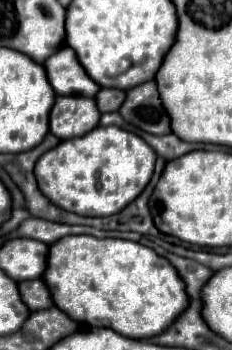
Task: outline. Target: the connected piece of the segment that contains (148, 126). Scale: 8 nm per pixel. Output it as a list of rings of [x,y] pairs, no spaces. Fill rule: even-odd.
[[[147,81],[145,85],[137,85],[127,91],[127,99],[119,109],[121,117],[131,125],[153,133],[153,135],[167,135],[171,133],[171,119],[161,105],[157,81]]]

